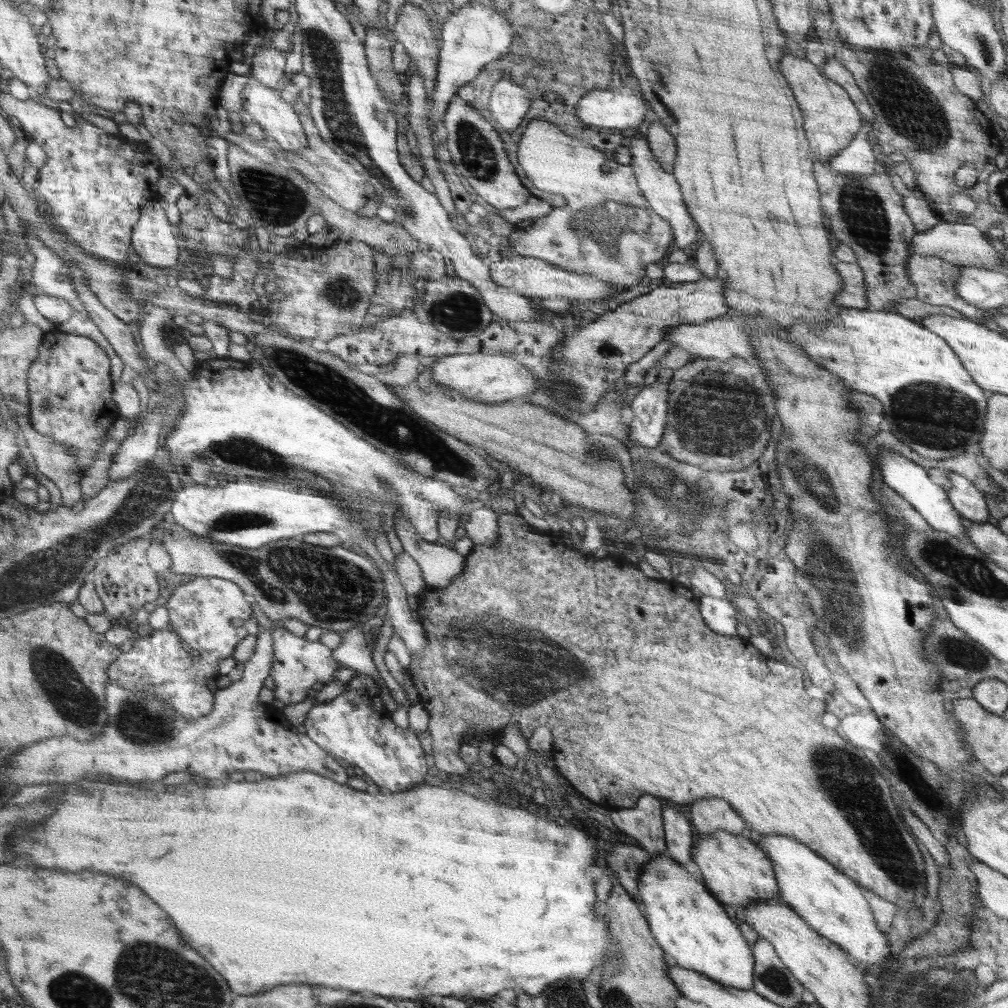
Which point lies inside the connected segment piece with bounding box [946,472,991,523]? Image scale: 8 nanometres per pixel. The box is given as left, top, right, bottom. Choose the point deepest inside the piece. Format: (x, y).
(970, 503)

